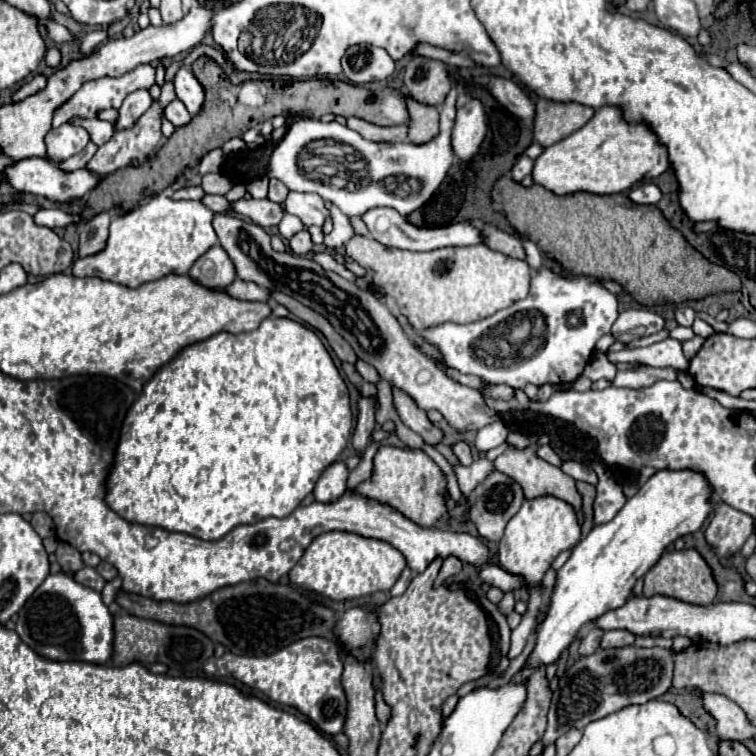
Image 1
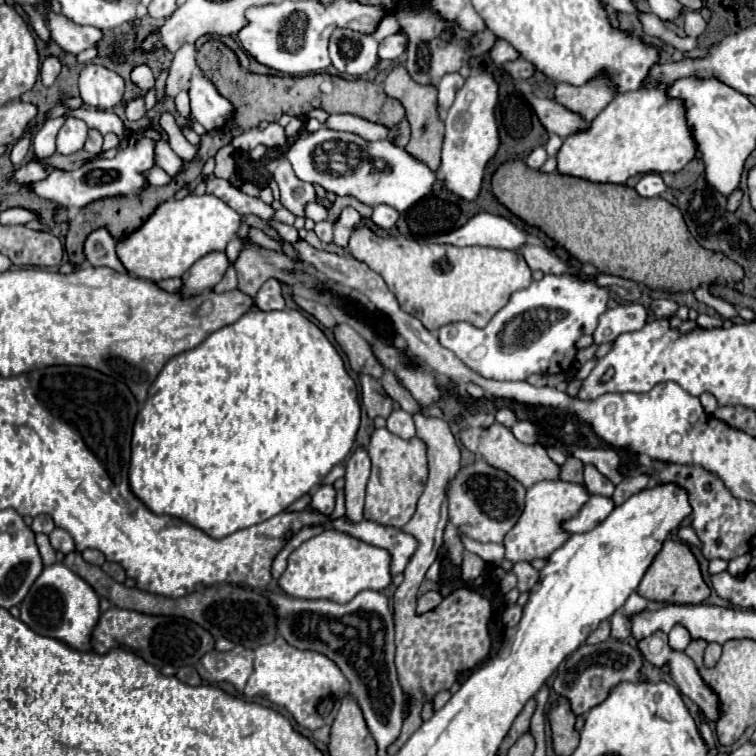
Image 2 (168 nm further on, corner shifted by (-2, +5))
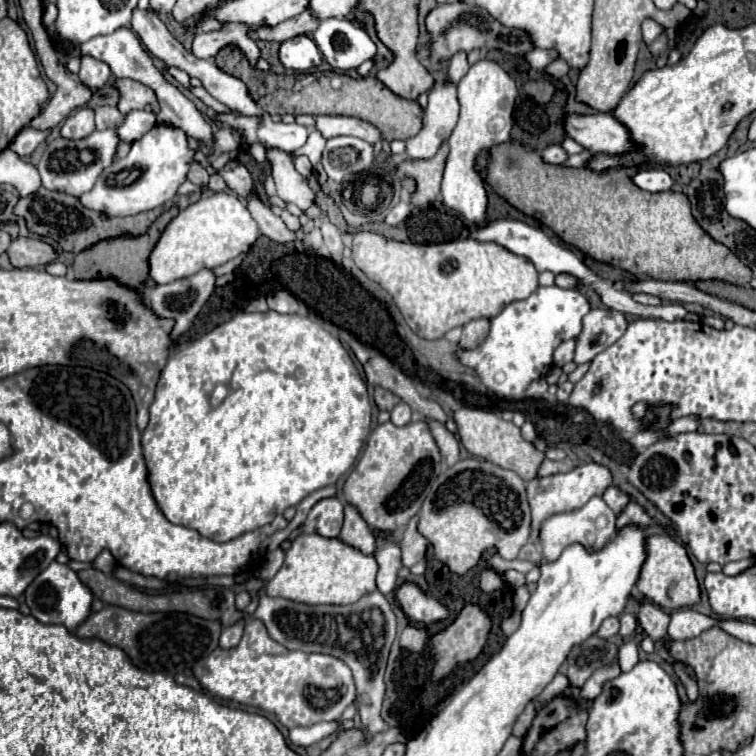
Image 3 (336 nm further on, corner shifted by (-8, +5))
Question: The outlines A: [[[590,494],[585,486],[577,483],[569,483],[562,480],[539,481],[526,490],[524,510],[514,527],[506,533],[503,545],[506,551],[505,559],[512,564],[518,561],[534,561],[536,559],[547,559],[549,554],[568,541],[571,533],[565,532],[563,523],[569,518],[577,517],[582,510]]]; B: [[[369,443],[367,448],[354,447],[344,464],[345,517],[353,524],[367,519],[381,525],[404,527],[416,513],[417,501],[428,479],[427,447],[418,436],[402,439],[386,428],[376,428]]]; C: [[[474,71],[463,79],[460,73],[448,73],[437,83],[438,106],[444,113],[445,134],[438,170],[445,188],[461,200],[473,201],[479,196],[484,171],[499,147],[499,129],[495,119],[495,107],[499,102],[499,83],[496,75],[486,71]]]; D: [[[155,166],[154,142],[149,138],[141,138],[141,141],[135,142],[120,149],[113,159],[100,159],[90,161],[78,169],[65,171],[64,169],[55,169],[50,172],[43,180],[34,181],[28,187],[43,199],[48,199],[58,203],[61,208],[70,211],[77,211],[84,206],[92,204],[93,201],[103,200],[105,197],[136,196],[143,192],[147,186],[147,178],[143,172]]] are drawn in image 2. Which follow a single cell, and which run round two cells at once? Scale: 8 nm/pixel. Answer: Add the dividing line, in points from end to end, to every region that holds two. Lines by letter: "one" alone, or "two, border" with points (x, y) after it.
A: one
B: two, border (367, 448), (370, 473), (365, 487), (363, 518)
C: two, border (465, 80), (456, 91), (452, 104), (444, 113)
D: one

